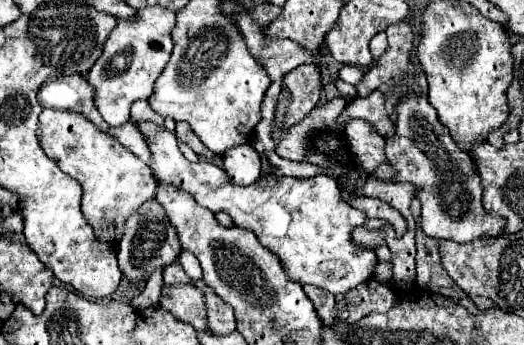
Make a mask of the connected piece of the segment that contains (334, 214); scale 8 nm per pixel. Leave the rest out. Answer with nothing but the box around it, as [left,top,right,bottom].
[136,122,378,294]

